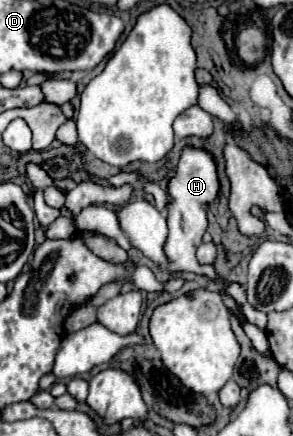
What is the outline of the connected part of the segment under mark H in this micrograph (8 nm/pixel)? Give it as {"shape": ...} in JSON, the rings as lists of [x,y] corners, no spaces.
{"shape":[[[184,146],[174,176],[168,178],[168,206],[166,206],[166,220],[168,220],[168,240],[164,252],[168,256],[168,270],[172,272],[186,272],[206,276],[210,280],[218,280],[218,272],[214,266],[200,266],[196,260],[196,248],[202,244],[202,236],[208,228],[208,208],[212,202],[218,200],[220,194],[220,180],[216,170],[216,160],[210,150]]]}

